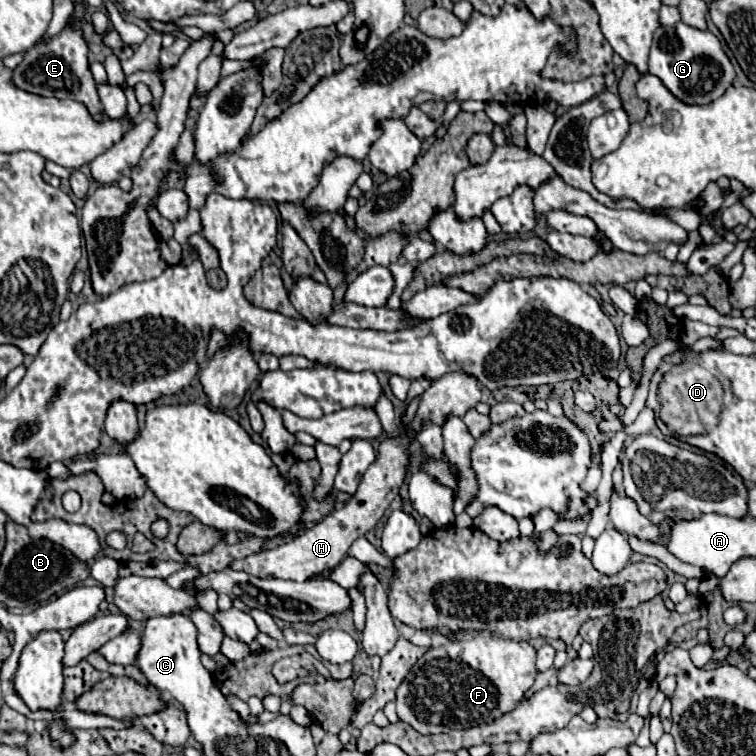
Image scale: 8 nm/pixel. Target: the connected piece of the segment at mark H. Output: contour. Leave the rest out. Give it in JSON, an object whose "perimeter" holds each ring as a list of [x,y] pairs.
{"perimeter":[[[403,437],[399,439],[385,439],[379,445],[379,457],[375,459],[373,467],[363,475],[363,481],[355,495],[343,505],[333,509],[321,523],[315,523],[313,527],[305,529],[299,537],[293,537],[289,543],[265,549],[255,555],[247,555],[243,559],[235,559],[229,567],[235,571],[245,571],[253,577],[277,577],[277,579],[291,579],[291,581],[305,581],[311,575],[331,571],[335,565],[339,565],[347,557],[347,549],[351,543],[365,535],[369,529],[377,525],[377,521],[383,517],[385,509],[397,495],[403,477],[405,477],[405,465],[407,465],[407,451]]]}

